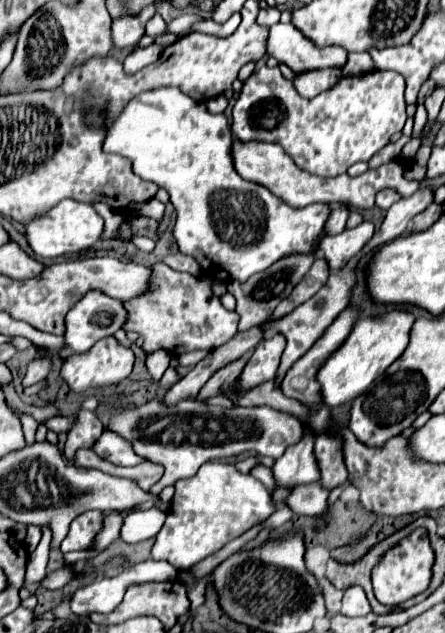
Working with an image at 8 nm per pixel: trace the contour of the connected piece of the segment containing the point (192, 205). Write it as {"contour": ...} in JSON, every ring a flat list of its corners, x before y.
{"contour":[[160,86,132,98,124,110,114,118,112,124,106,122,108,114,100,106,84,108,84,122,92,128,104,130,104,152,120,154,130,160,132,172,142,180,154,182,168,190,170,200,176,210,174,238,182,254,190,254,198,260,204,274,220,282,248,280,252,274,270,268,284,256,290,254,312,254,318,242,324,238,324,226,330,216,328,204,310,204,306,208,292,208,268,188,252,184,234,170,232,166,232,132,224,114,210,114,204,102,188,98,174,86]]}

